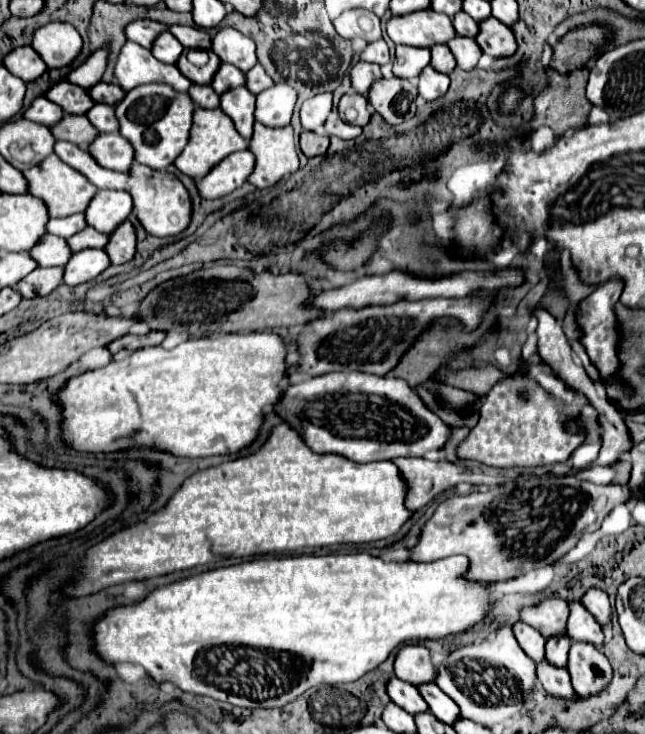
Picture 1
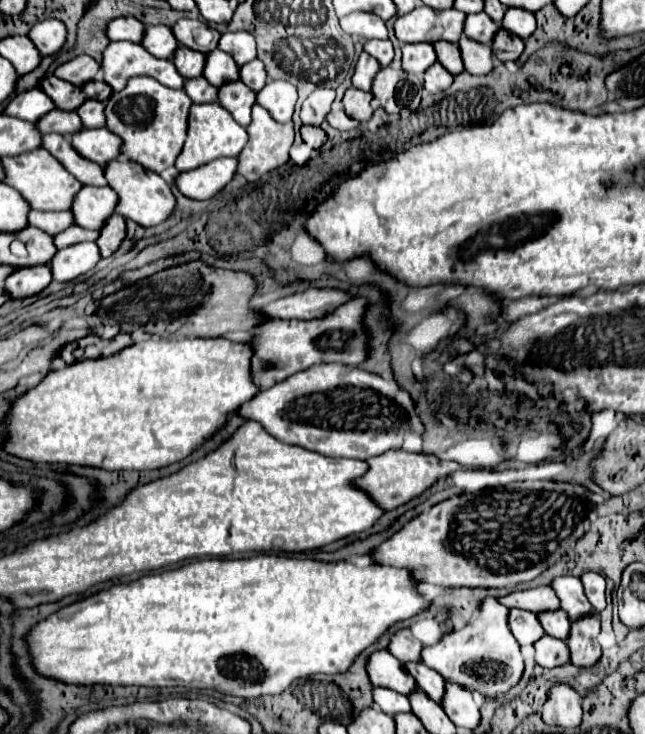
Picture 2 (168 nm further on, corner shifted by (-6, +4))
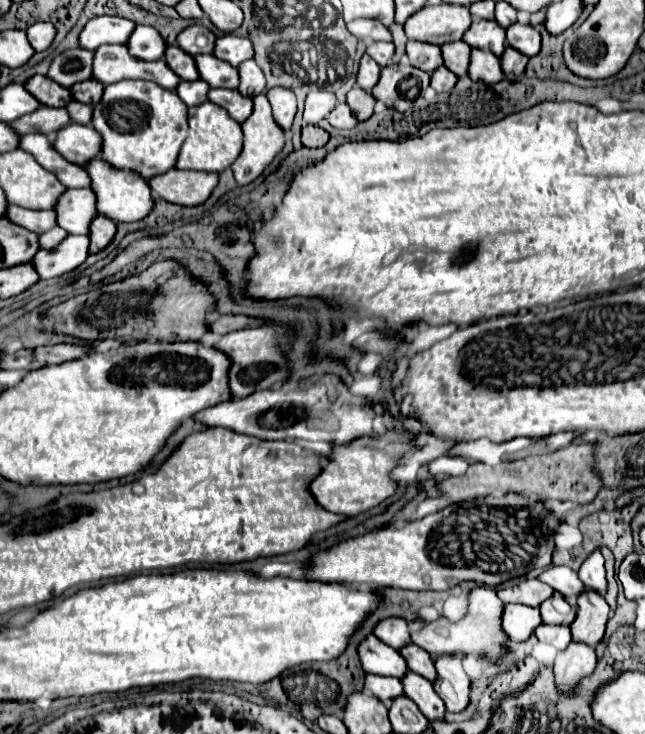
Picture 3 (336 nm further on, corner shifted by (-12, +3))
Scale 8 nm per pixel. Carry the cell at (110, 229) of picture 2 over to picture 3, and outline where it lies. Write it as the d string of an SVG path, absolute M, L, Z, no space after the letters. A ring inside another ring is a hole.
M94 216L92 224L90 224L90 254L100 252L102 248L106 248L110 244L110 240L116 234L116 224L112 220L108 220L106 216Z

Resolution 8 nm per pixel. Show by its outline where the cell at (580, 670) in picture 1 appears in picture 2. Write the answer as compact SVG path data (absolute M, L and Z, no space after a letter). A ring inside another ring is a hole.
M596 613L588 615L586 619L580 619L578 623L572 623L568 647L572 653L572 663L576 667L594 667L600 661L602 649L596 641L598 633L600 621L596 619Z

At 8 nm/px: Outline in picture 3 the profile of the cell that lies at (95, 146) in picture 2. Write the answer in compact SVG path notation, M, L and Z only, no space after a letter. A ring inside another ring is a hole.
M70 122L58 130L52 148L56 148L68 162L80 166L100 154L100 134L96 134L92 126Z

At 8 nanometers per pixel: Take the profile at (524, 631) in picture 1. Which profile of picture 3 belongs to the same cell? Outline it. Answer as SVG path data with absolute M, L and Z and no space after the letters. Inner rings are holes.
M504 604L502 630L510 640L528 640L540 622L542 618L538 608L524 604Z

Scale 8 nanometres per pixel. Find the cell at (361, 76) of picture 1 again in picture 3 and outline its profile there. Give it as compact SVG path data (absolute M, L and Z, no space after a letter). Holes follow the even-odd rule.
M364 54L362 60L360 60L360 70L358 70L356 84L370 92L374 88L374 84L378 82L378 74L380 74L380 66L376 66L374 60L368 54Z

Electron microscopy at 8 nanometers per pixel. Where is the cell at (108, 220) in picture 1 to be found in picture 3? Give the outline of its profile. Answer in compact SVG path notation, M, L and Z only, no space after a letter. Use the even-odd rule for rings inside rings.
M90 188L80 190L64 190L56 204L56 224L64 228L68 234L88 234L88 224L92 216L96 216L96 200Z

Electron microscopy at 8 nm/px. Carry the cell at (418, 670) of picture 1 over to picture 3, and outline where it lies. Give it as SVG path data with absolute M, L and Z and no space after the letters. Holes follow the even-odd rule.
M384 618L384 620L380 620L374 628L374 636L378 636L384 644L388 644L396 650L410 642L408 624L406 624L404 618Z

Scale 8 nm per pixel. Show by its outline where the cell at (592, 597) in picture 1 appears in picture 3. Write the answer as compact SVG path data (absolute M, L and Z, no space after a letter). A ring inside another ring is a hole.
M596 548L580 566L578 570L578 578L582 580L582 584L586 588L592 588L600 594L606 592L606 570L604 570L604 556L600 552L600 548Z

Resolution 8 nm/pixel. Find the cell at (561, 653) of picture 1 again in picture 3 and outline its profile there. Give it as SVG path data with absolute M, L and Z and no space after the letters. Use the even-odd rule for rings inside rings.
M544 600L540 604L540 614L542 614L542 622L546 622L546 624L572 624L572 620L576 618L576 606L570 604L570 612L568 614L560 614L552 606L552 600Z

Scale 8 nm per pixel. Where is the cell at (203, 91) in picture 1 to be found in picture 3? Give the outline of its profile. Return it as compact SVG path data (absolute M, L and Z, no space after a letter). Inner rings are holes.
M194 80L194 82L180 82L176 86L176 94L180 96L180 100L192 108L198 104L204 104L208 100L208 84L204 84L204 80Z

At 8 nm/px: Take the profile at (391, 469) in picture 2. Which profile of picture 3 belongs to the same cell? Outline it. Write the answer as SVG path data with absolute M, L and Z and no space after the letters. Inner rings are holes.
M384 432L378 436L366 436L352 440L348 444L332 444L330 454L326 456L322 472L312 480L310 492L316 502L334 514L358 514L372 506L378 506L382 500L396 492L396 484L390 478L392 468L398 464L396 458L402 452L414 452L404 438L398 438L394 432Z

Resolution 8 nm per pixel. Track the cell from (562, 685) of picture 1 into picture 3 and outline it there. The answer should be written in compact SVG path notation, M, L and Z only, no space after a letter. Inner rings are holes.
M540 624L536 630L534 630L536 638L542 640L542 642L548 642L552 644L556 650L564 650L570 640L572 640L572 634L570 634L570 626L550 626L550 624Z

